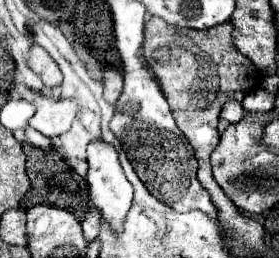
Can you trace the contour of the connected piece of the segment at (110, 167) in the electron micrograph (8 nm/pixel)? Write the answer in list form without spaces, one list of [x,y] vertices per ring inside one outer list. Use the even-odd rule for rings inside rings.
[[[92,141],[88,145],[88,173],[86,173],[86,181],[88,181],[88,193],[90,193],[90,201],[94,203],[94,207],[100,211],[102,219],[110,225],[110,229],[120,235],[122,227],[124,227],[124,219],[130,211],[132,205],[132,197],[134,197],[134,189],[130,185],[130,181],[126,179],[122,165],[118,161],[118,153],[114,147],[110,147],[104,141]]]

